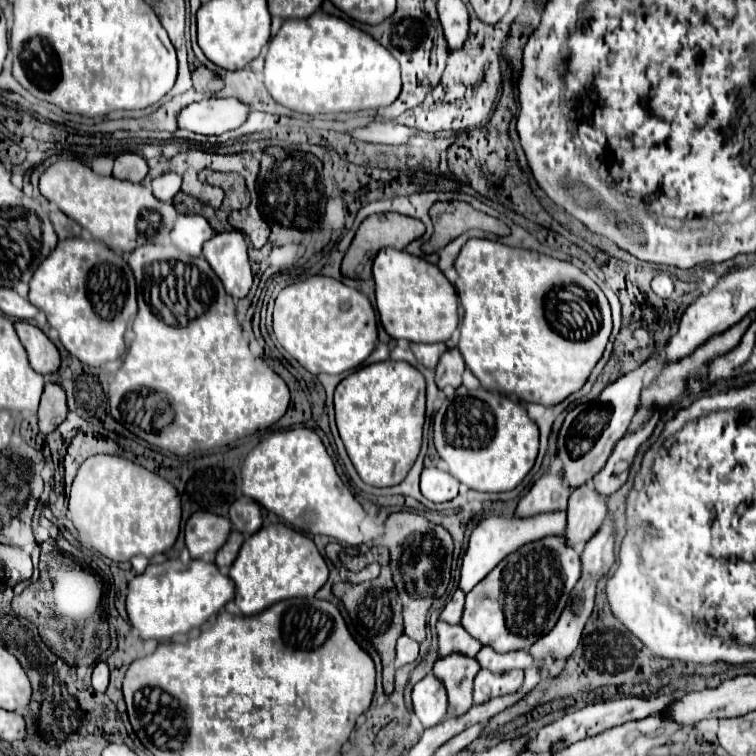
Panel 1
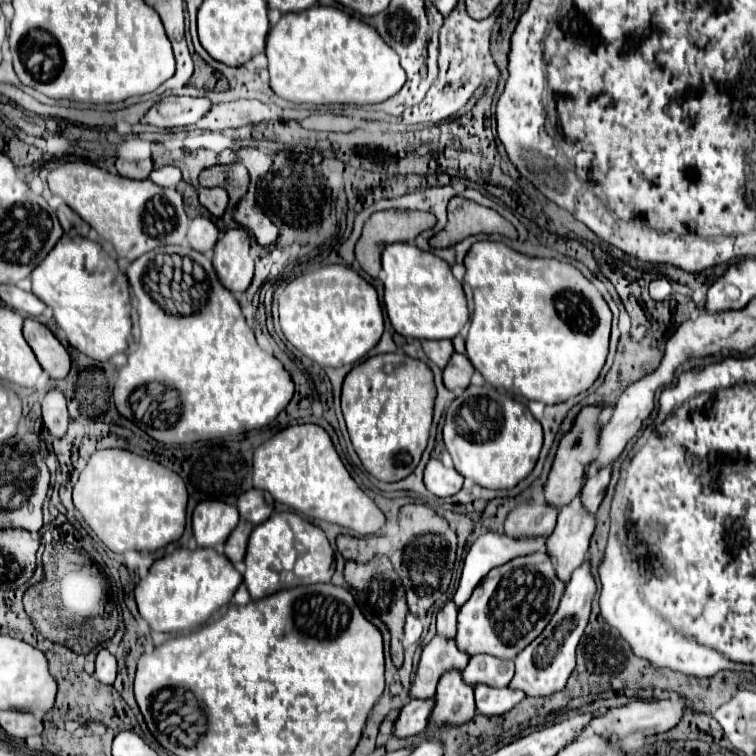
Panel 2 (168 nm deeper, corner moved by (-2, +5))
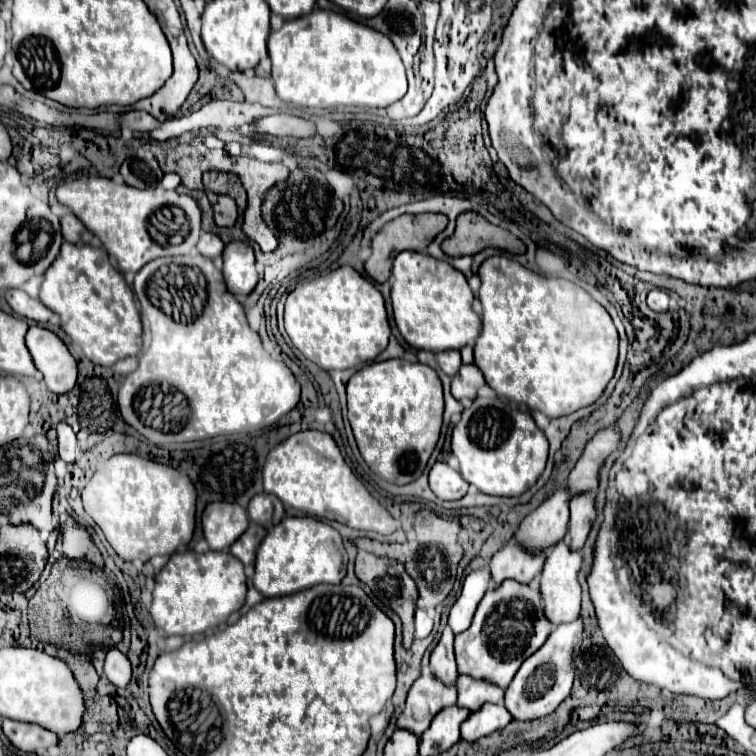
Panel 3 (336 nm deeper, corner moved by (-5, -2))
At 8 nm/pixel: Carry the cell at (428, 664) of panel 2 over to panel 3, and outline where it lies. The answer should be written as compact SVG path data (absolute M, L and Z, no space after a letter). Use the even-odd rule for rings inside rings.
M424 674L410 688L406 708L398 716L396 726L420 736L432 718L452 704L456 704L456 686L442 686L432 674Z

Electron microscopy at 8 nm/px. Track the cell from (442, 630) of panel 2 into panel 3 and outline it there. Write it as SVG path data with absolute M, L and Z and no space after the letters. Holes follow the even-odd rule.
M446 626L444 632L442 632L440 642L436 644L436 648L432 650L432 656L430 656L432 674L446 686L452 686L458 678L452 644L454 644L454 636L452 636L452 630Z

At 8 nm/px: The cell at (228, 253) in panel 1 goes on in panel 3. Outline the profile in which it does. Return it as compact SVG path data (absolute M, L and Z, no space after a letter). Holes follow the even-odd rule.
M230 242L224 248L222 272L232 294L250 294L258 282L252 246L248 242Z

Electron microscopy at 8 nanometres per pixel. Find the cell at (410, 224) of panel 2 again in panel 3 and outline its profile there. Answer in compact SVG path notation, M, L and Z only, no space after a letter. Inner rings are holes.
M404 214L394 218L392 222L388 222L374 238L372 238L372 256L366 260L366 272L372 280L376 280L378 284L384 284L390 278L392 272L392 262L394 256L400 254L402 250L414 250L414 252L426 252L428 244L436 238L436 234L440 234L448 224L448 218L444 214Z

